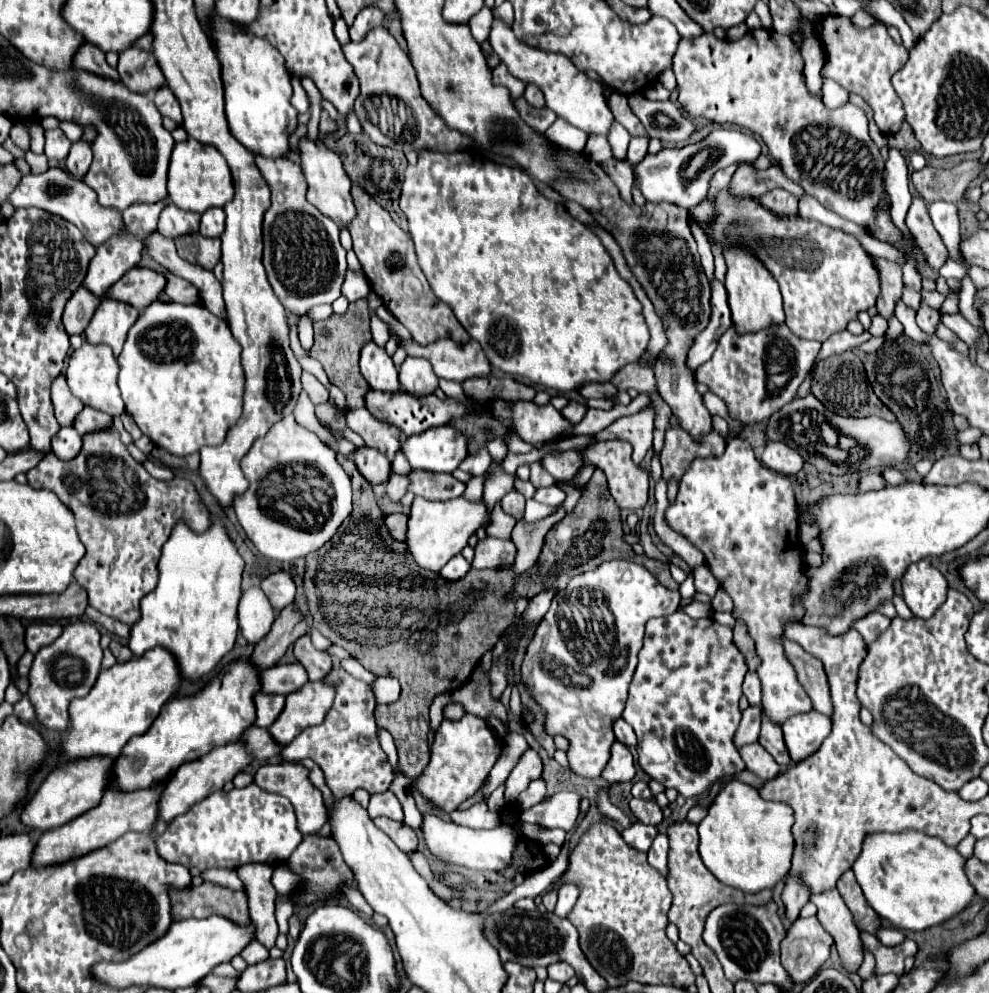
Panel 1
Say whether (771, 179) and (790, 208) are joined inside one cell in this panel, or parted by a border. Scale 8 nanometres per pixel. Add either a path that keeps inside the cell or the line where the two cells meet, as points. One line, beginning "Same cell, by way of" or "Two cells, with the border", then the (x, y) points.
Two cells, with the border (758, 201), (761, 197), (765, 196), (765, 193), (778, 188), (789, 191), (799, 200)

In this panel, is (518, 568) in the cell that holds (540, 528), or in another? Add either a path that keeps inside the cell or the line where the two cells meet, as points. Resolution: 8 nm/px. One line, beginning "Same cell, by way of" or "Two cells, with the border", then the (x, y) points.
Same cell, by way of (533, 548)

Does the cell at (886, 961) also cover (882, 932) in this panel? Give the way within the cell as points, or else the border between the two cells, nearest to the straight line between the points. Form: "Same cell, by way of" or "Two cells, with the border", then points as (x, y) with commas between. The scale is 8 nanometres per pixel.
Two cells, with the border (875, 934), (876, 937), (879, 939), (880, 943), (882, 943), (882, 945), (886, 945), (886, 947), (895, 947), (895, 945), (900, 945), (906, 939)

